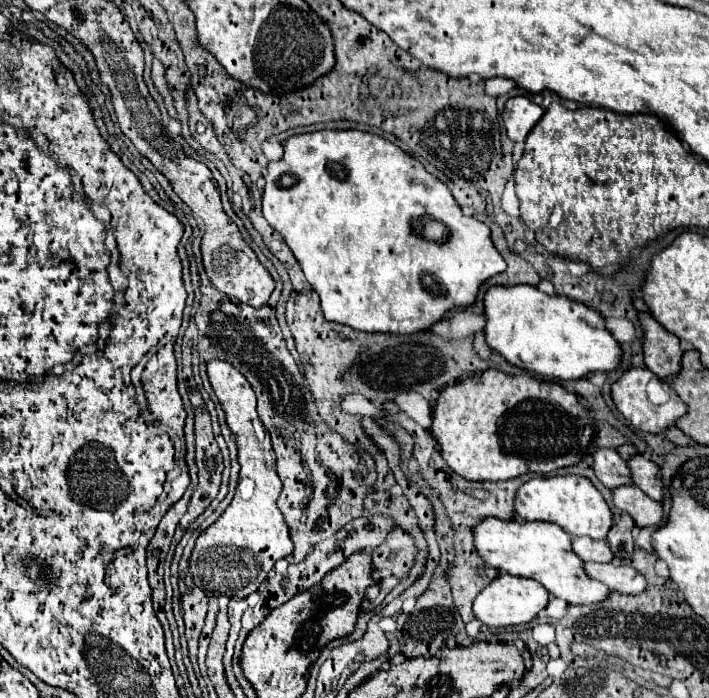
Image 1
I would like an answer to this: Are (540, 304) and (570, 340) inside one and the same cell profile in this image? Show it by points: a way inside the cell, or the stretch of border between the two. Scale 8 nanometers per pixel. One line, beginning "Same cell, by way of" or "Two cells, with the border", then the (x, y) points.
Same cell, by way of (571, 339)

